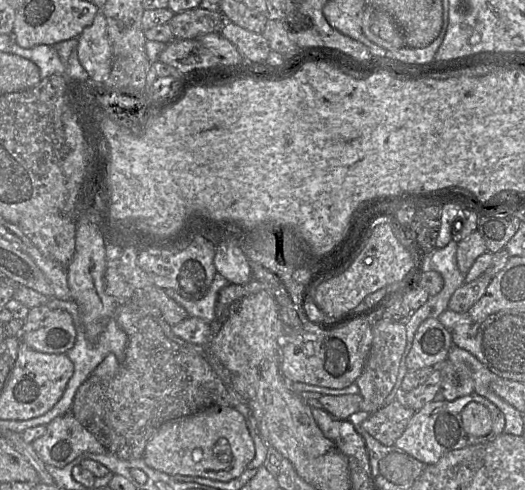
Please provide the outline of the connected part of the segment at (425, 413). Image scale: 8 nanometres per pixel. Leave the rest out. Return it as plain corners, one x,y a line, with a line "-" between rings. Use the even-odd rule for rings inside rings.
475,393
455,399
454,401
432,401
418,410
410,419
403,434
394,446
405,451
425,465
435,464
445,454
471,445
488,443
504,433
505,418
503,413
486,398
-
471,402
476,402
488,409
492,418
492,430
483,437
468,434
462,424
462,410

